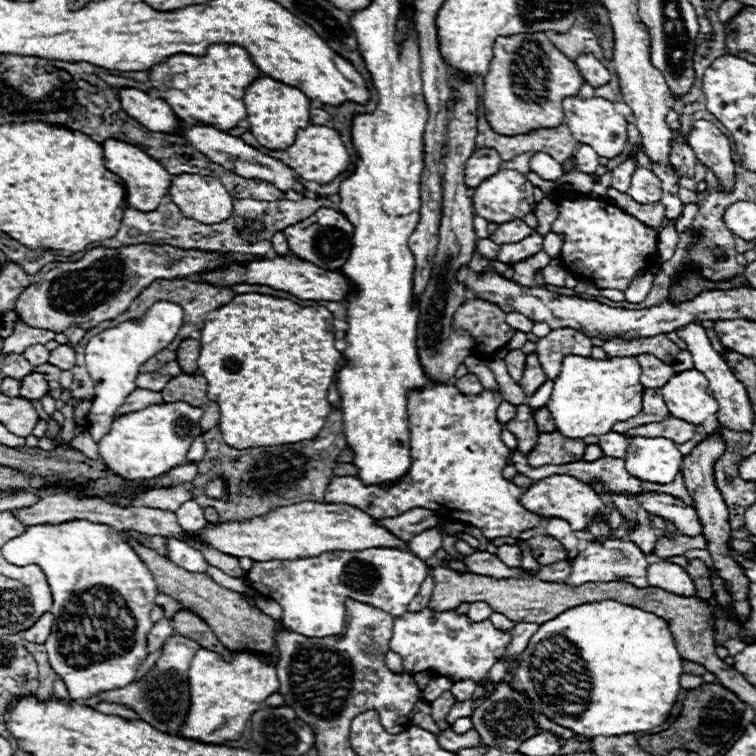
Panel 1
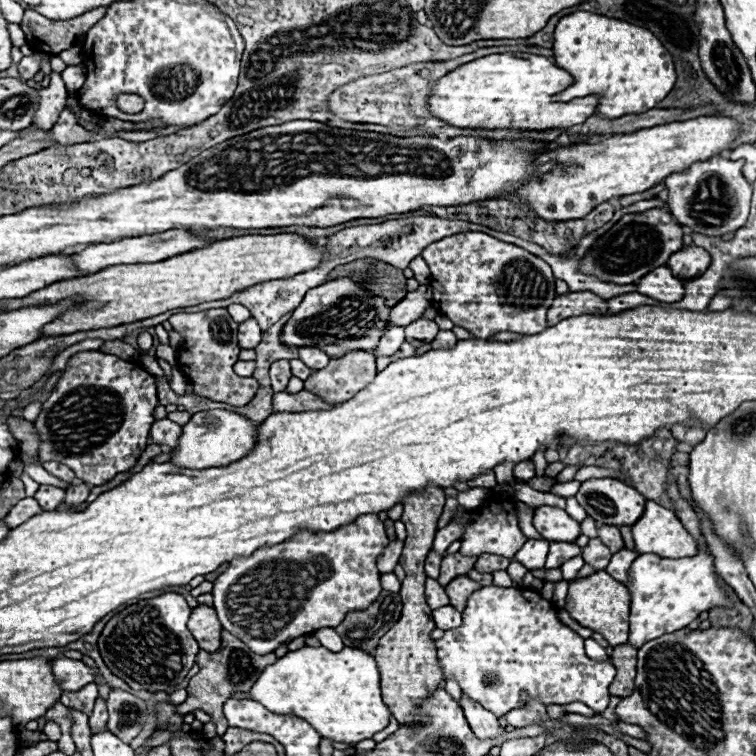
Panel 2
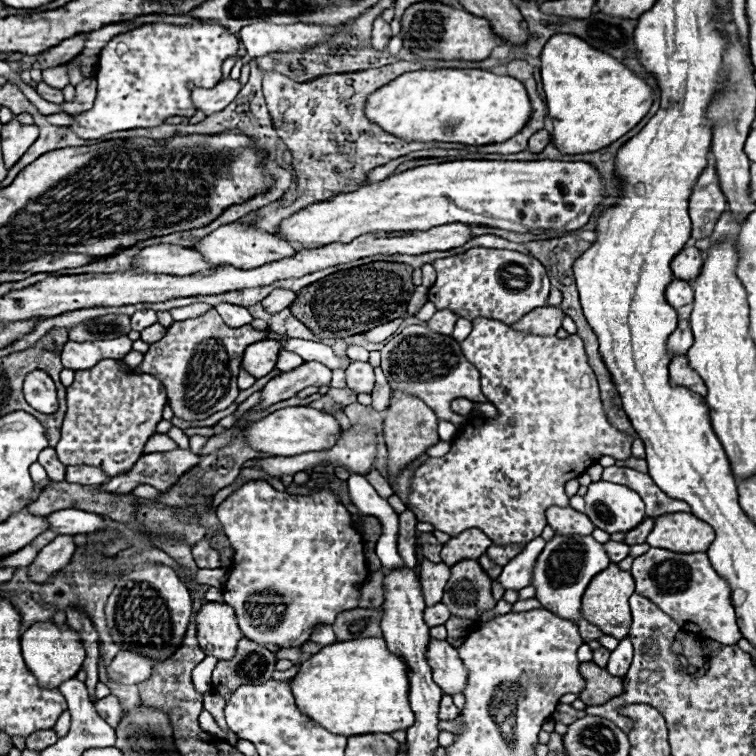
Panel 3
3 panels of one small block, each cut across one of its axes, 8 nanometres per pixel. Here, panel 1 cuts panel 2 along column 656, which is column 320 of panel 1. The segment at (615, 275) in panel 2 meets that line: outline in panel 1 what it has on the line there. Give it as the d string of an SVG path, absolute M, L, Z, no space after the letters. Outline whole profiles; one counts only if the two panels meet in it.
M320 208L310 218L298 222L298 226L290 226L284 230L290 250L302 260L312 262L324 270L340 270L346 264L352 248L352 232L354 226L348 222L348 218L332 208Z

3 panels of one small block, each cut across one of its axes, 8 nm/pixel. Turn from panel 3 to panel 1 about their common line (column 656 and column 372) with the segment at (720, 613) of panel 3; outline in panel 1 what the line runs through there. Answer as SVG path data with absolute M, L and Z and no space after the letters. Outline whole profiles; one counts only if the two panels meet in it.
M368 548L358 552L326 552L316 558L298 558L298 560L270 560L270 562L256 562L252 570L246 572L246 582L256 588L262 596L272 598L284 610L282 622L286 628L314 638L324 638L332 634L340 634L344 630L346 620L346 600L358 600L364 604L372 604L392 618L398 618L408 612L408 604L420 590L420 584L428 576L428 562L418 558L412 552L396 550L396 548Z

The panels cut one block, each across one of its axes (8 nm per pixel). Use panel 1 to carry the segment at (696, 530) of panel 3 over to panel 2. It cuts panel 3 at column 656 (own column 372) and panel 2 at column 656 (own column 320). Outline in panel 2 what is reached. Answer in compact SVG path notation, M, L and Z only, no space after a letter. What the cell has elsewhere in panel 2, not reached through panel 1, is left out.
M648 500L640 520L632 526L636 552L654 552L664 558L696 556L698 542L688 534L676 514Z

